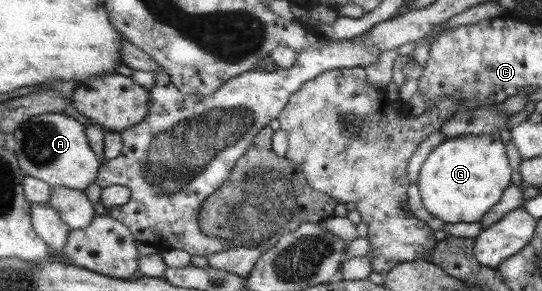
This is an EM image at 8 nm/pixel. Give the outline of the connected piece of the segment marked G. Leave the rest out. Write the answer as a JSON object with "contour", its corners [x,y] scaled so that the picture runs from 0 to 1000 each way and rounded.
{"contour":[[[851,464],[797,509],[768,619],[786,725],[817,766],[876,766],[923,691],[939,643],[943,574],[919,464]]]}

